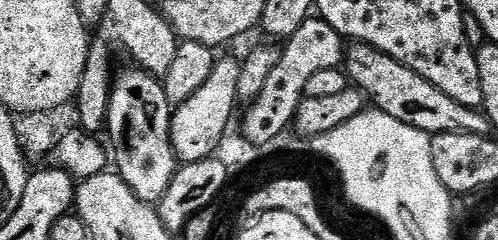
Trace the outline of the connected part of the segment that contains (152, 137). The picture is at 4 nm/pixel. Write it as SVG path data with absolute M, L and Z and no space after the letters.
M135 65L119 71L115 72L110 83L106 120L106 132L112 138L110 147L114 152L114 167L143 203L156 205L166 189L170 189L170 181L178 170L172 144L174 104L166 97L166 89L157 76Z

